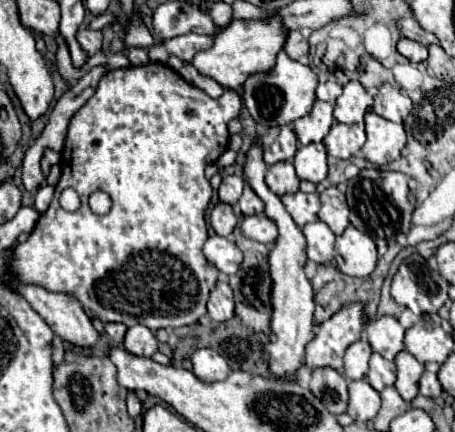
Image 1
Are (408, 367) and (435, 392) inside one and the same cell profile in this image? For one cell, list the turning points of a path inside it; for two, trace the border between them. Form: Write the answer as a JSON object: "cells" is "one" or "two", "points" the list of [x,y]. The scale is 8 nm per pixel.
{"cells":"two","points":[[420,393],[419,380],[421,379],[423,372],[427,368]]}

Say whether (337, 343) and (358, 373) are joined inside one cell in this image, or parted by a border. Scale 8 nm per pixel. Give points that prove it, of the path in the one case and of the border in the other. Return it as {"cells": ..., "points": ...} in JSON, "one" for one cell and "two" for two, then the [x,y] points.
{"cells":"two","points":[[343,374],[343,358],[345,352],[347,351],[347,348],[351,344],[353,344],[353,342],[357,342],[357,340],[360,340],[363,336]]}

